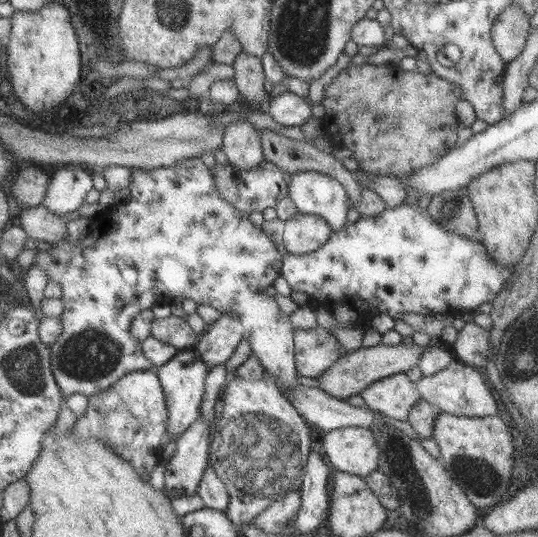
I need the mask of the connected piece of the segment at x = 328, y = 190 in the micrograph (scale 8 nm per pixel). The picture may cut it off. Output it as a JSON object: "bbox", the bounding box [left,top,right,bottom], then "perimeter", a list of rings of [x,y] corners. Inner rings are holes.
{"bbox":[288,171,350,233],"perimeter":[[[309,171],[291,174],[290,177],[288,196],[297,212],[322,217],[332,233],[346,224],[350,199],[334,178]]]}

